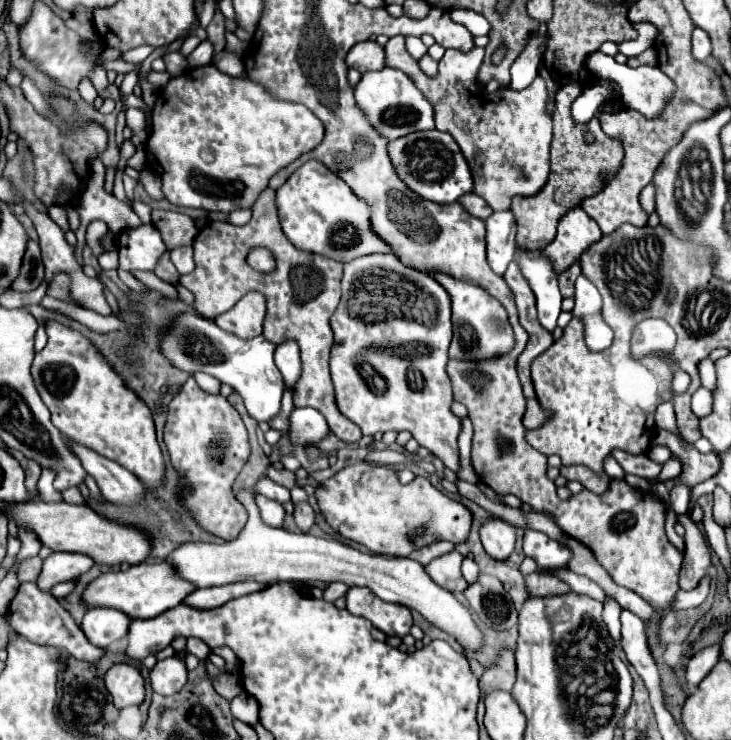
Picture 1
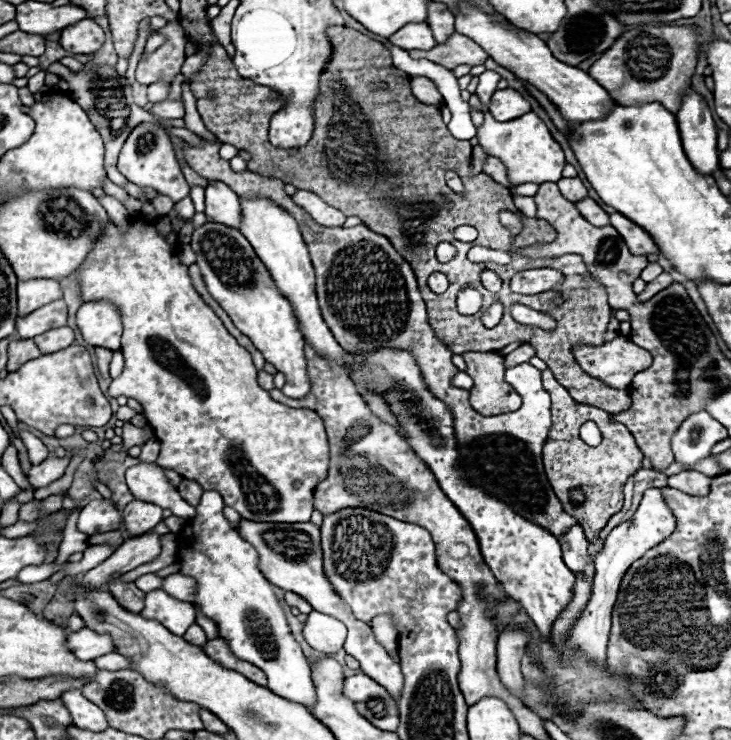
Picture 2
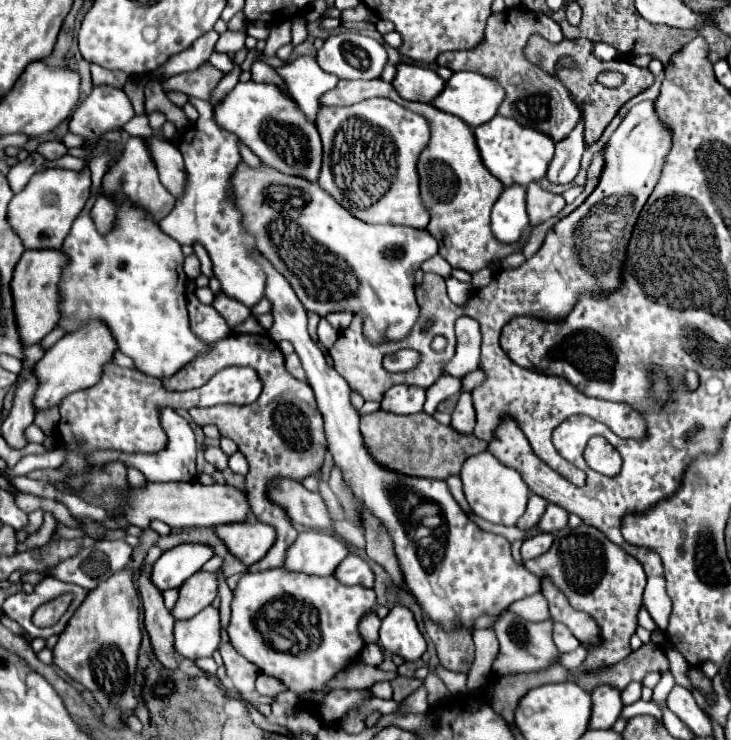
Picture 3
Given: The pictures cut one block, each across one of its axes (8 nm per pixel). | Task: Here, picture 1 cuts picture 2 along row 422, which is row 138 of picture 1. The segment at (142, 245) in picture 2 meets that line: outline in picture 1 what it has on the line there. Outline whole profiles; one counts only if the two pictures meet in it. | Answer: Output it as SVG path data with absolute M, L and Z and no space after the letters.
M208 64L186 70L158 92L146 152L152 168L162 178L166 200L176 206L230 214L238 208L252 208L262 190L268 188L270 178L302 154L314 150L322 138L324 126L306 106L280 100L262 84L252 82L250 78L232 78L214 64Z

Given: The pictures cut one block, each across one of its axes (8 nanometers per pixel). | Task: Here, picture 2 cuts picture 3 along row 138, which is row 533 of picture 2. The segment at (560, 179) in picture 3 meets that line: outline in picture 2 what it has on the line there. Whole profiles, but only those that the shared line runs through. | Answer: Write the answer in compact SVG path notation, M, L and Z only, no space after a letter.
M580 524L570 526L560 538L560 548L562 548L562 558L564 564L572 570L572 572L582 572L586 560L588 560L588 540L582 532Z

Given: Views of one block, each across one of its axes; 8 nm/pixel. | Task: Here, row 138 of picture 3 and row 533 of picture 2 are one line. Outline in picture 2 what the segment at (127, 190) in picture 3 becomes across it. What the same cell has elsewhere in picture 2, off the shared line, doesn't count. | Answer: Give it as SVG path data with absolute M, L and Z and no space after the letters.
M132 500L124 508L124 524L130 536L140 536L154 530L154 526L162 522L162 518L162 508L150 502Z

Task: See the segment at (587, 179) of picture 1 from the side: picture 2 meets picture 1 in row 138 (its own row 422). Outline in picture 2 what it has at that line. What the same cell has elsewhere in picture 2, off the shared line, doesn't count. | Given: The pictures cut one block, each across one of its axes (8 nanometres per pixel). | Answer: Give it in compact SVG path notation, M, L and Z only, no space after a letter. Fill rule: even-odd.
M548 368L542 370L542 386L552 396L552 428L548 432L548 440L542 450L546 476L556 496L562 500L564 510L576 518L576 522L584 528L588 540L596 540L598 532L606 526L610 516L622 508L624 482L640 468L644 454L638 450L626 426L622 426L620 422L614 422L612 414L600 408L576 404L568 396L568 392L562 390L562 386L554 380ZM588 420L596 422L602 432L602 442L598 446L588 446L580 440L578 430ZM570 490L582 490L584 502L572 504Z

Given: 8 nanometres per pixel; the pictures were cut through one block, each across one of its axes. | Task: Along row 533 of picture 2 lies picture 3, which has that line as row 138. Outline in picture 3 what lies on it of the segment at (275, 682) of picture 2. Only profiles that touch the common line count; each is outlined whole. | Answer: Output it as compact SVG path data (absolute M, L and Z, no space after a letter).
M192 98L190 102L200 112L200 118L192 126L188 126L180 138L180 152L184 156L188 172L186 192L182 194L182 198L176 200L174 210L160 220L160 228L180 244L204 244L212 258L214 274L220 280L222 290L230 298L236 298L246 306L254 306L264 298L264 272L250 258L250 250L256 250L254 238L242 228L242 214L228 198L228 180L242 160L238 152L240 140L216 126L212 106L208 102L202 102L198 98Z

